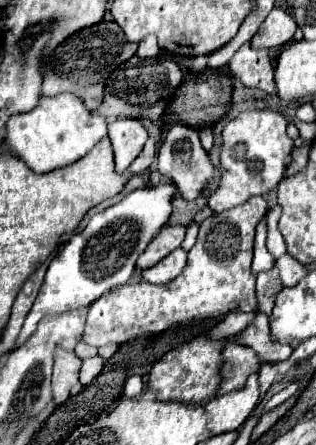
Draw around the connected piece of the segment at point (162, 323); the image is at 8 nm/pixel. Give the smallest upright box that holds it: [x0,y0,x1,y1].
[82,196,268,346]

